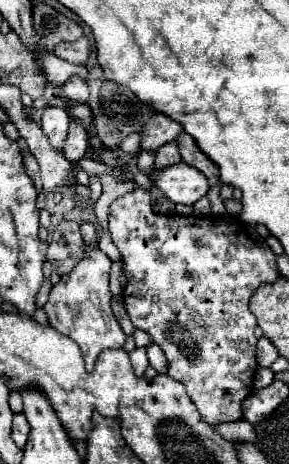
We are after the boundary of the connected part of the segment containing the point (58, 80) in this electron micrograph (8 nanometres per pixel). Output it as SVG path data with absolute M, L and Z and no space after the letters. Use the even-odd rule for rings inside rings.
M44 53L40 55L40 63L42 63L42 69L48 77L48 81L52 81L56 87L62 85L70 75L80 75L82 79L87 80L89 71L83 65L72 65L68 61L62 61L58 59L56 55L52 53Z

